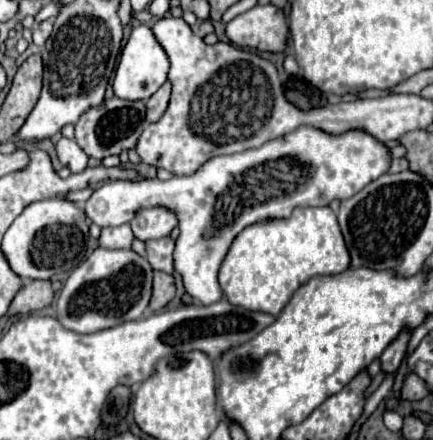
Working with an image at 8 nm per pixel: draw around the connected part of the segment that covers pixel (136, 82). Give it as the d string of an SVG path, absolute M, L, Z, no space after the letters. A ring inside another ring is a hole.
M135 23L127 45L121 51L121 61L113 79L113 91L117 97L121 99L141 99L147 101L165 81L167 81L167 73L169 73L169 57L165 53L165 49L161 47L161 43L155 39L153 31L149 25L145 23Z

